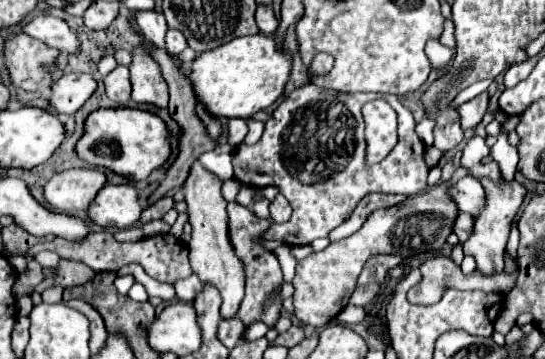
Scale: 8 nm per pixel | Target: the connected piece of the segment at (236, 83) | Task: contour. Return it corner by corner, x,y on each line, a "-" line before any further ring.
257,33
253,37
237,37
217,49
201,53
191,65
191,79
197,99
201,99
211,115
249,119
281,97
291,67
291,55
279,51
273,37

